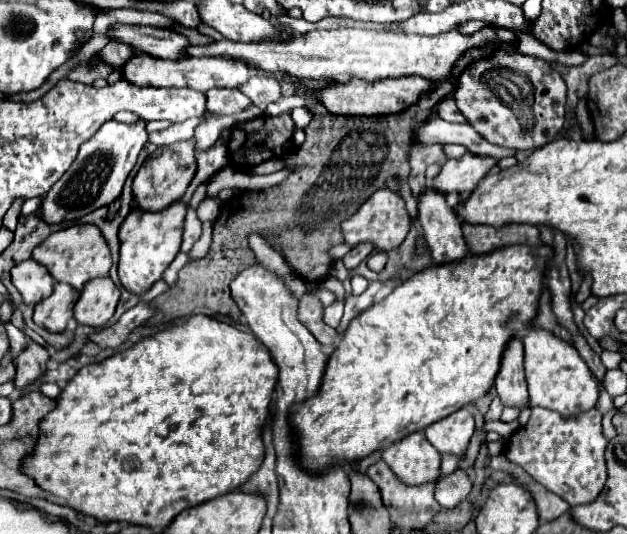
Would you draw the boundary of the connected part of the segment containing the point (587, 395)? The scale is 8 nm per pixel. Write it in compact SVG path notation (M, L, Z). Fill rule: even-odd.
M532 328L522 338L522 342L524 342L524 368L530 392L530 406L542 406L554 410L562 418L572 418L596 406L602 386L598 378L592 376L592 370L580 358L578 350L570 342L562 340L558 334L544 328Z

